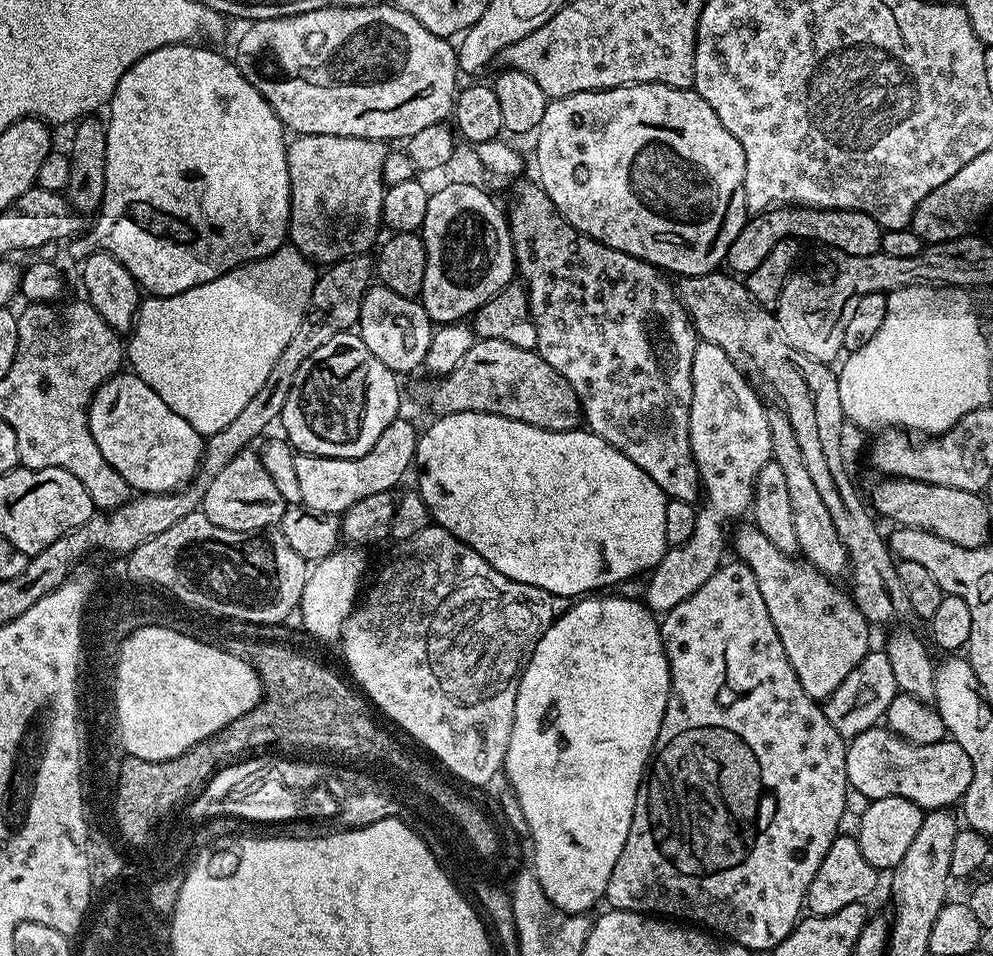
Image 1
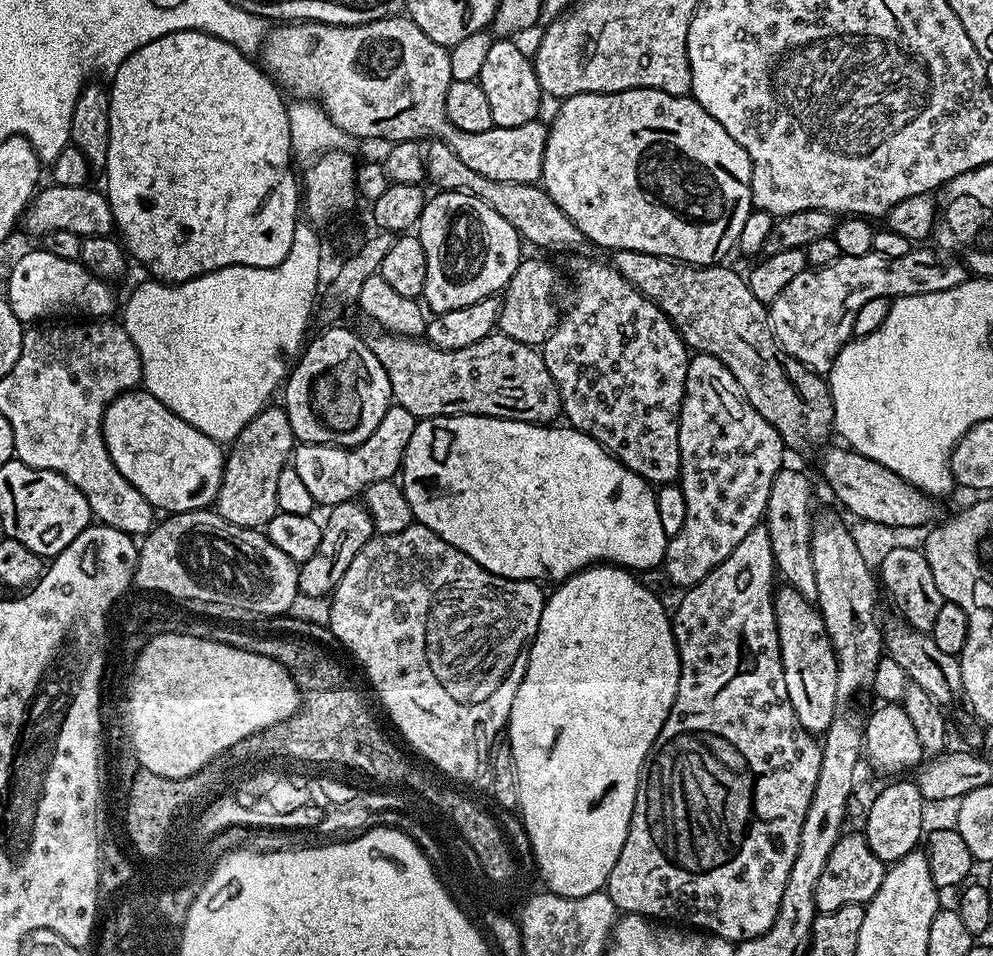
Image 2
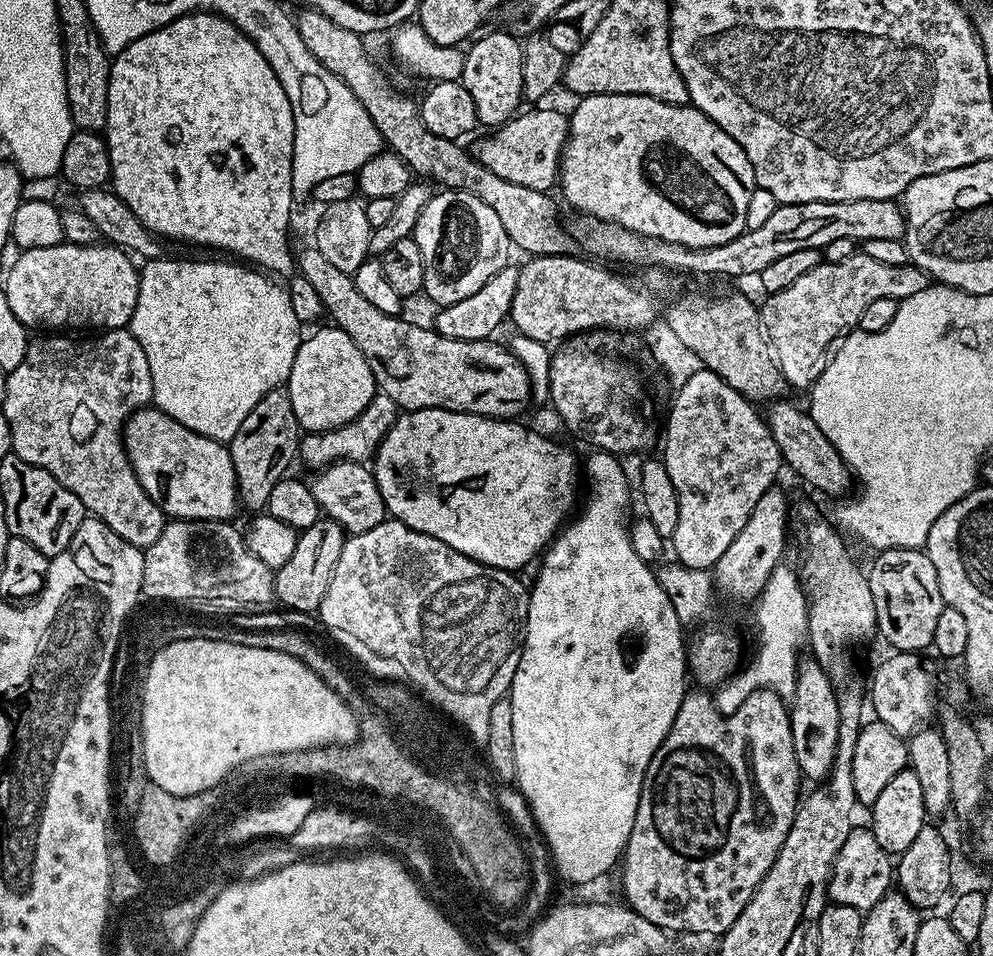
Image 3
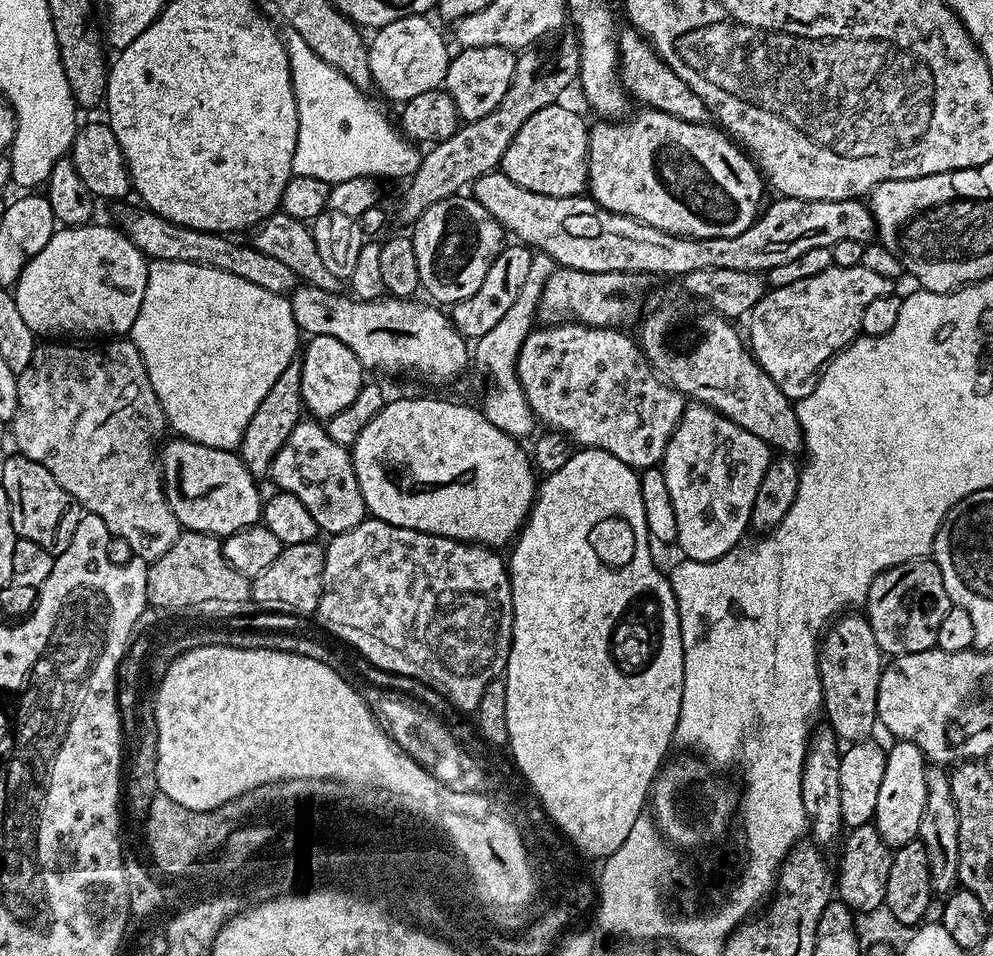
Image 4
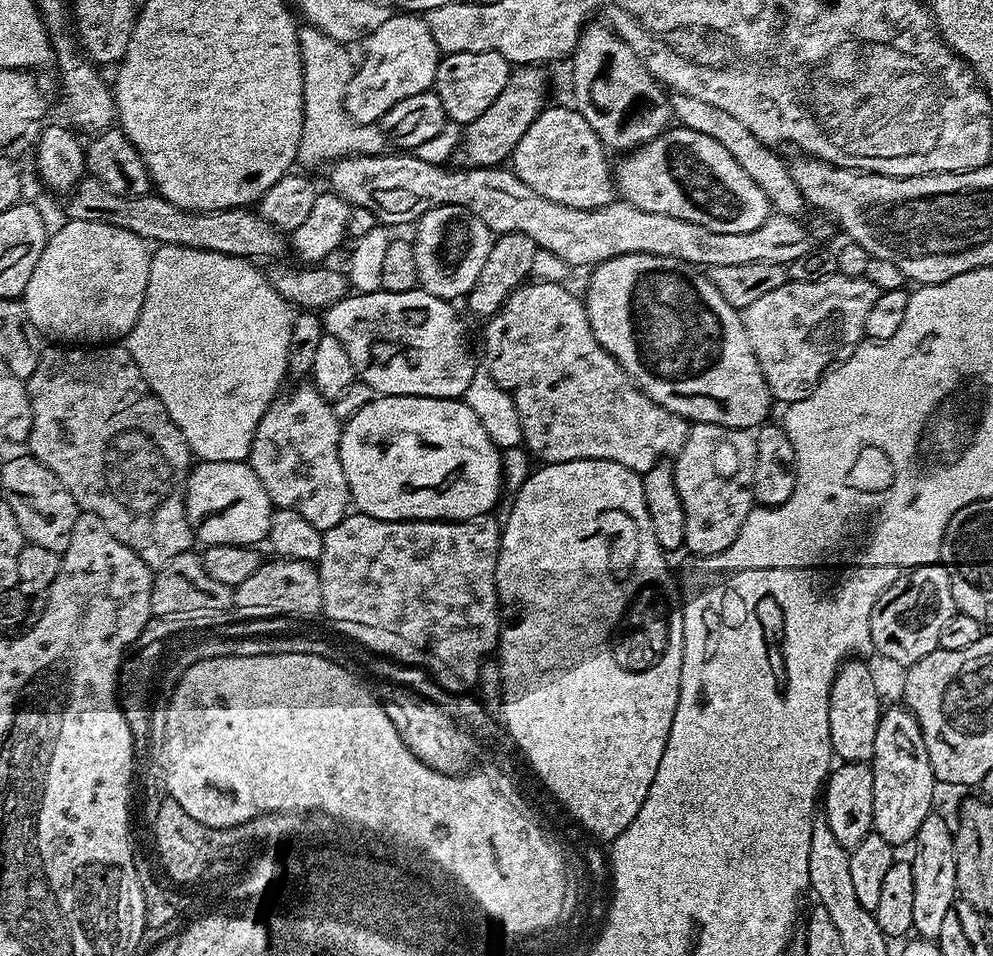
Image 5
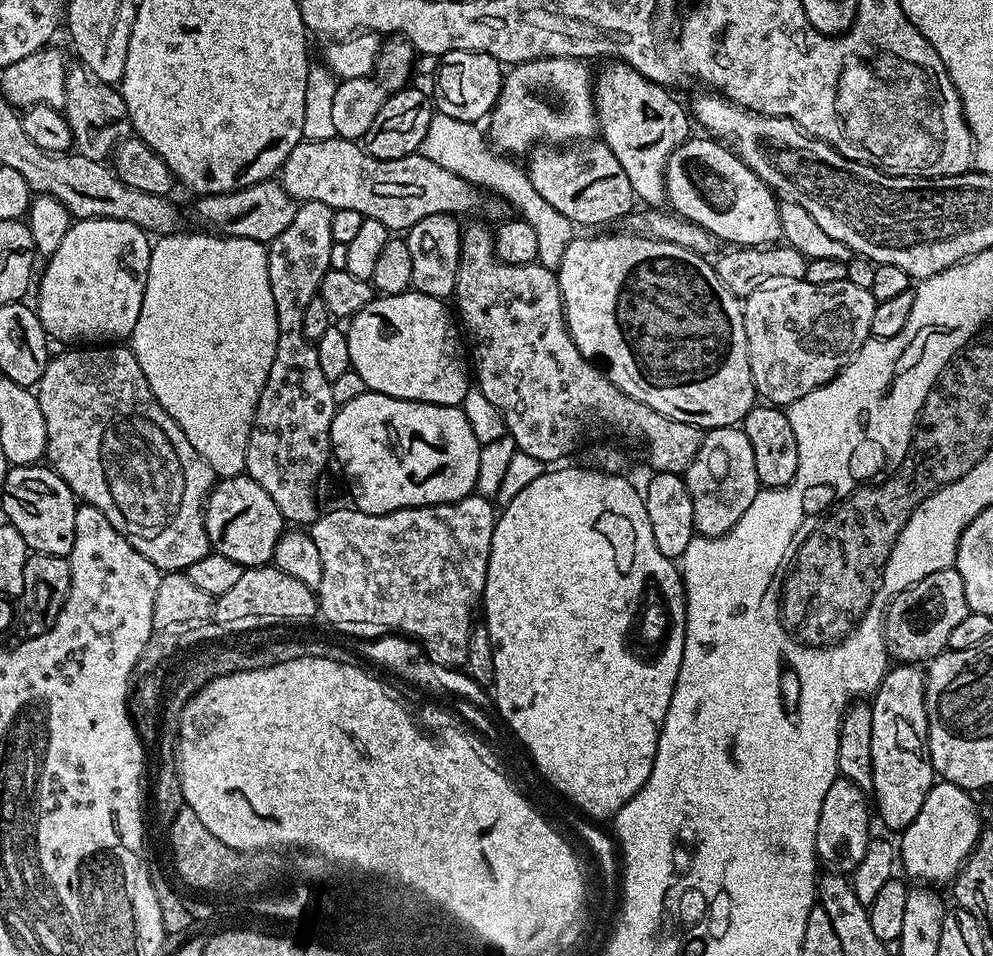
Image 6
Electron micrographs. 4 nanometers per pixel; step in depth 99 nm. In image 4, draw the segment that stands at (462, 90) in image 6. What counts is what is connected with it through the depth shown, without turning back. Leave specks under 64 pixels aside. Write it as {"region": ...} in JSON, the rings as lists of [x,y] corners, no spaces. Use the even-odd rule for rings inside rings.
{"region":[[[474,46],[460,48],[449,59],[446,78],[442,88],[454,98],[454,106],[458,110],[461,121],[486,118],[490,110],[494,110],[502,102],[506,90],[510,90],[510,82],[514,78],[514,66],[517,53],[502,46]]]}

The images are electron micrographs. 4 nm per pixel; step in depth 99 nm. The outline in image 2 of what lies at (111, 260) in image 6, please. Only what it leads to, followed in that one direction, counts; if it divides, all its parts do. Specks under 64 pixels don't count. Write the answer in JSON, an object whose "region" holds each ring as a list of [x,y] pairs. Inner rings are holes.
{"region":[[[45,250],[28,252],[8,272],[6,295],[10,310],[25,322],[48,322],[53,318],[108,318],[116,304],[109,281],[95,276],[77,260],[58,258]]]}

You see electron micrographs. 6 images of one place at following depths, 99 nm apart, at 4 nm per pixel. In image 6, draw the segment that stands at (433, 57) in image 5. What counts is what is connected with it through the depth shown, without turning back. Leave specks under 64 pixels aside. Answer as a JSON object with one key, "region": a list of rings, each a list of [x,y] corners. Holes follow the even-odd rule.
{"region":[[[392,34],[381,43],[376,56],[375,68],[364,77],[341,79],[336,85],[334,106],[330,115],[334,117],[336,136],[342,140],[359,141],[370,130],[374,114],[401,88],[409,83],[412,76],[412,63],[418,60],[418,53],[409,40],[399,34]]]}

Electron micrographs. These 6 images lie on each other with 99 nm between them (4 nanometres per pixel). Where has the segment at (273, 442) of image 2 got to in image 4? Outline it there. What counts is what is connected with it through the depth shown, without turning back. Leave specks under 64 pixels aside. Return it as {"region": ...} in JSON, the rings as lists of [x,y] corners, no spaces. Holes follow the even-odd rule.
{"region":[[[295,359],[282,370],[281,376],[270,386],[266,398],[254,410],[254,418],[250,418],[250,426],[246,426],[244,437],[238,445],[238,455],[241,462],[250,470],[250,474],[257,478],[267,477],[272,470],[274,454],[282,450],[286,438],[290,438],[290,430],[302,419],[305,411],[304,399],[302,398],[302,366],[300,360]]]}

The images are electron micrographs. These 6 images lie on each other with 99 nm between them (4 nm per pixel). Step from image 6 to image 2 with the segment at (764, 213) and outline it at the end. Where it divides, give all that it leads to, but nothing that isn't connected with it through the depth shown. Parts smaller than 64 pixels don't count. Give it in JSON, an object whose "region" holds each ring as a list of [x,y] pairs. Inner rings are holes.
{"region":[[[631,88],[625,92],[587,92],[574,94],[559,101],[560,109],[556,117],[550,120],[544,165],[542,166],[542,187],[550,198],[582,230],[585,241],[597,244],[600,248],[608,248],[612,252],[622,250],[642,250],[642,254],[666,256],[682,264],[698,264],[716,266],[731,248],[737,247],[742,226],[746,226],[746,218],[754,211],[752,203],[752,163],[742,146],[726,134],[720,125],[698,101],[691,95],[675,96],[653,88]]]}

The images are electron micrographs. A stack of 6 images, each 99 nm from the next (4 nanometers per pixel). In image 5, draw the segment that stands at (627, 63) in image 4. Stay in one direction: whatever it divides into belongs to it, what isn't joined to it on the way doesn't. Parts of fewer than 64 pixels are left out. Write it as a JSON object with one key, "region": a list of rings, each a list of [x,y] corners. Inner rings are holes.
{"region":[[[676,94],[671,97],[670,103],[675,123],[681,128],[698,130],[698,134],[706,134],[706,138],[714,138],[714,142],[726,146],[726,150],[734,154],[734,162],[738,162],[738,166],[742,166],[742,170],[746,170],[746,174],[750,174],[750,178],[758,182],[758,186],[766,194],[769,205],[779,215],[803,217],[806,201],[802,190],[798,190],[798,182],[794,182],[791,167],[787,163],[783,164],[772,153],[775,151],[769,145],[754,138],[754,134],[750,134],[750,130],[746,130],[746,126],[742,126],[738,118],[726,114],[726,110],[718,110],[710,106],[710,102],[702,102],[702,98],[690,98]]]}

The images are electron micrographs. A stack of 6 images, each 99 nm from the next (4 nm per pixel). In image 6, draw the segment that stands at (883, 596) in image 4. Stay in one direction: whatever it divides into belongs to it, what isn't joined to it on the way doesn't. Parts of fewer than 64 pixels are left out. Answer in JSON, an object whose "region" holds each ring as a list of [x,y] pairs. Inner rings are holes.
{"region":[[[955,567],[938,570],[930,574],[930,578],[922,578],[922,582],[914,582],[895,596],[884,609],[882,627],[889,657],[896,662],[921,662],[920,660],[931,662],[934,657],[947,649],[950,633],[954,631],[954,626],[958,626],[958,622],[962,622],[962,618],[966,618],[968,612],[966,586],[962,586],[962,578],[956,573]]]}

